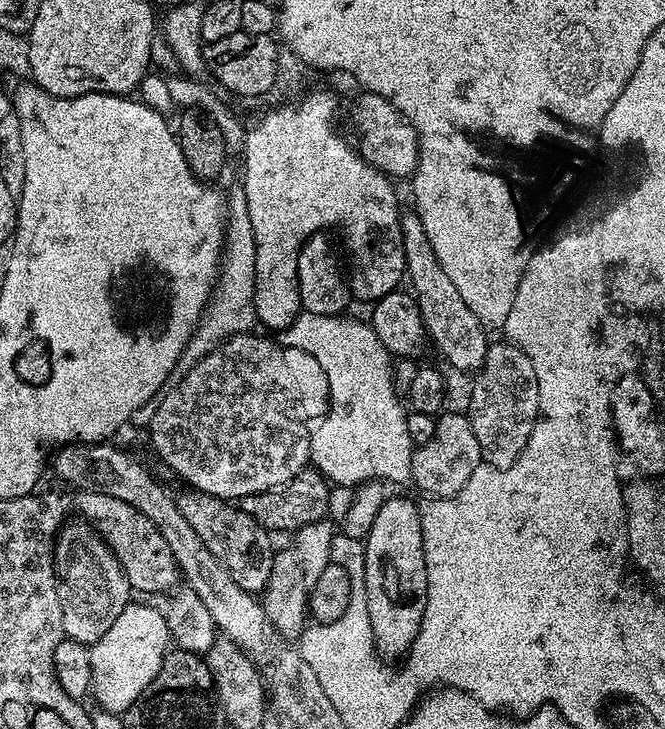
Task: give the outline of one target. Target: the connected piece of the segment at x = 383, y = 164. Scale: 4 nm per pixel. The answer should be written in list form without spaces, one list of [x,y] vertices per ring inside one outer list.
[[[361,91],[356,100],[356,109],[352,112],[352,120],[360,127],[364,137],[358,143],[358,151],[365,160],[393,178],[411,177],[418,166],[420,157],[420,139],[408,117],[395,108],[389,100],[382,98],[377,92]]]

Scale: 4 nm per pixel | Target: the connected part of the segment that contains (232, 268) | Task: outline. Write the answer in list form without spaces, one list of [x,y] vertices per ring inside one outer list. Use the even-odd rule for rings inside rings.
[[[236,186],[231,193],[227,193],[228,201],[228,223],[224,229],[224,251],[220,257],[220,274],[216,277],[216,287],[212,289],[212,297],[208,299],[208,304],[204,307],[204,313],[200,315],[200,324],[194,330],[190,342],[182,350],[178,362],[174,362],[174,369],[170,370],[167,380],[164,383],[165,389],[173,388],[178,384],[183,376],[190,374],[202,358],[206,358],[211,352],[224,345],[231,336],[242,336],[253,331],[252,327],[257,327],[258,321],[254,310],[254,282],[256,281],[256,247],[254,246],[254,226],[250,226],[250,210],[246,206],[246,194],[243,187]]]

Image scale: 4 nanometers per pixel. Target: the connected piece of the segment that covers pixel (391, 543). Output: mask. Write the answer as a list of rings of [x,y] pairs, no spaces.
[[[389,495],[363,543],[366,601],[376,651],[383,659],[396,662],[411,649],[414,638],[422,631],[426,610],[428,583],[420,504],[404,496]]]

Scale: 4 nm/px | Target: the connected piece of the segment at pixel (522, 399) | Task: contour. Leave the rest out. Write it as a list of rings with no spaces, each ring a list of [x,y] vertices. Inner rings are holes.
[[[507,342],[489,343],[486,362],[475,373],[472,397],[466,415],[478,438],[481,461],[495,468],[509,468],[522,454],[540,415],[538,378],[534,378],[534,362],[517,346]]]

